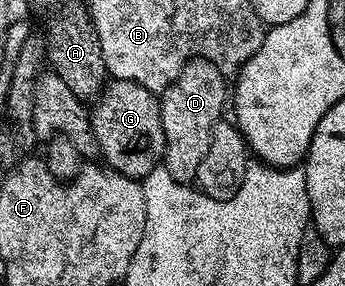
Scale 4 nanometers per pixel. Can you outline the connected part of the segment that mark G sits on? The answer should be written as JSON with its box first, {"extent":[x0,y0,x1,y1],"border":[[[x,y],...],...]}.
{"extent":[91,78,165,181],"border":[[[112,78],[98,96],[95,108],[91,107],[91,133],[94,146],[104,155],[106,166],[129,177],[142,181],[163,163],[165,133],[161,125],[160,100],[156,92],[145,89],[133,81]]]}

